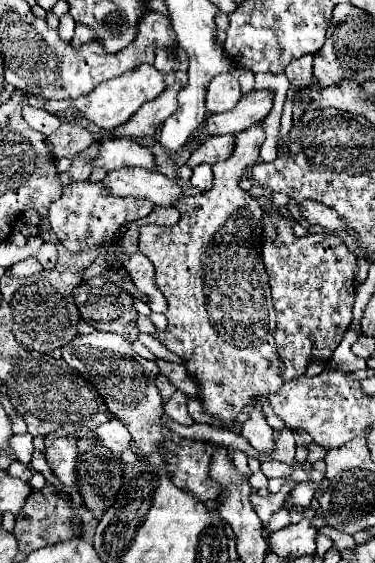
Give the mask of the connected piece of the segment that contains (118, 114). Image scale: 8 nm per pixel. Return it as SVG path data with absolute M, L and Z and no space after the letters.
M139 65L137 69L133 71L127 71L123 73L121 77L115 77L115 79L109 79L105 83L101 83L101 87L95 87L89 95L85 97L79 97L77 101L65 101L61 103L63 109L67 107L73 107L77 109L87 121L95 123L97 127L101 129L115 129L119 125L123 125L125 121L129 121L129 117L147 101L155 99L157 95L161 95L165 89L165 75L161 71L157 71L153 65Z

